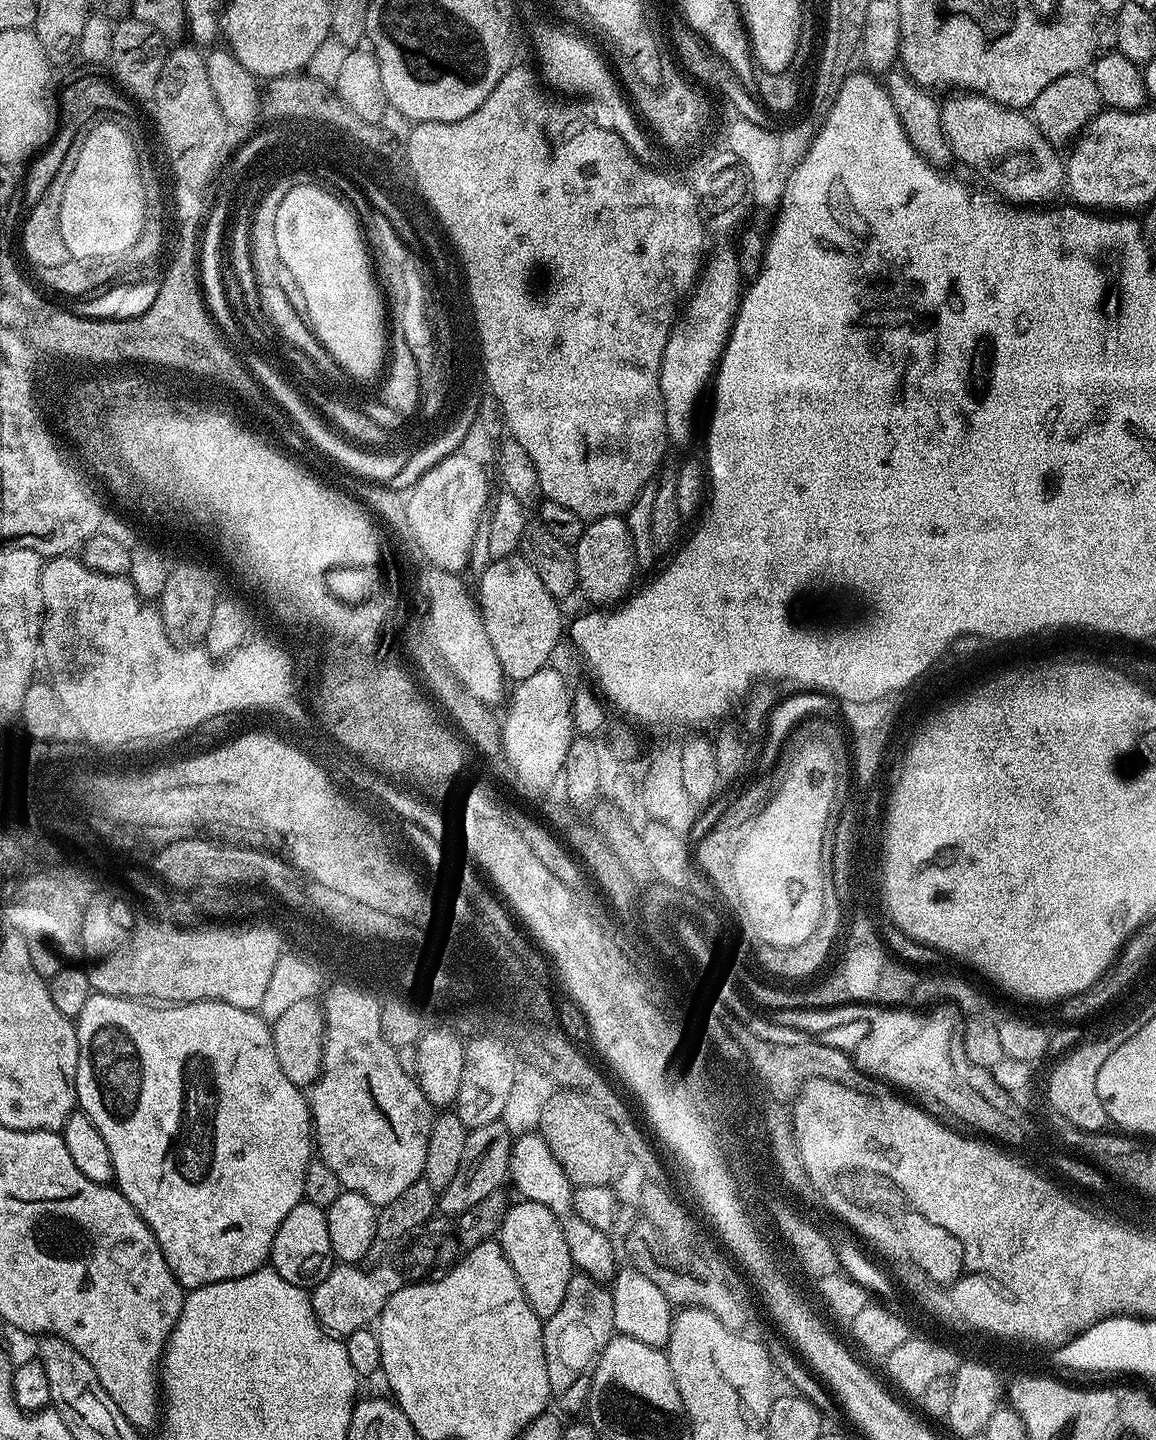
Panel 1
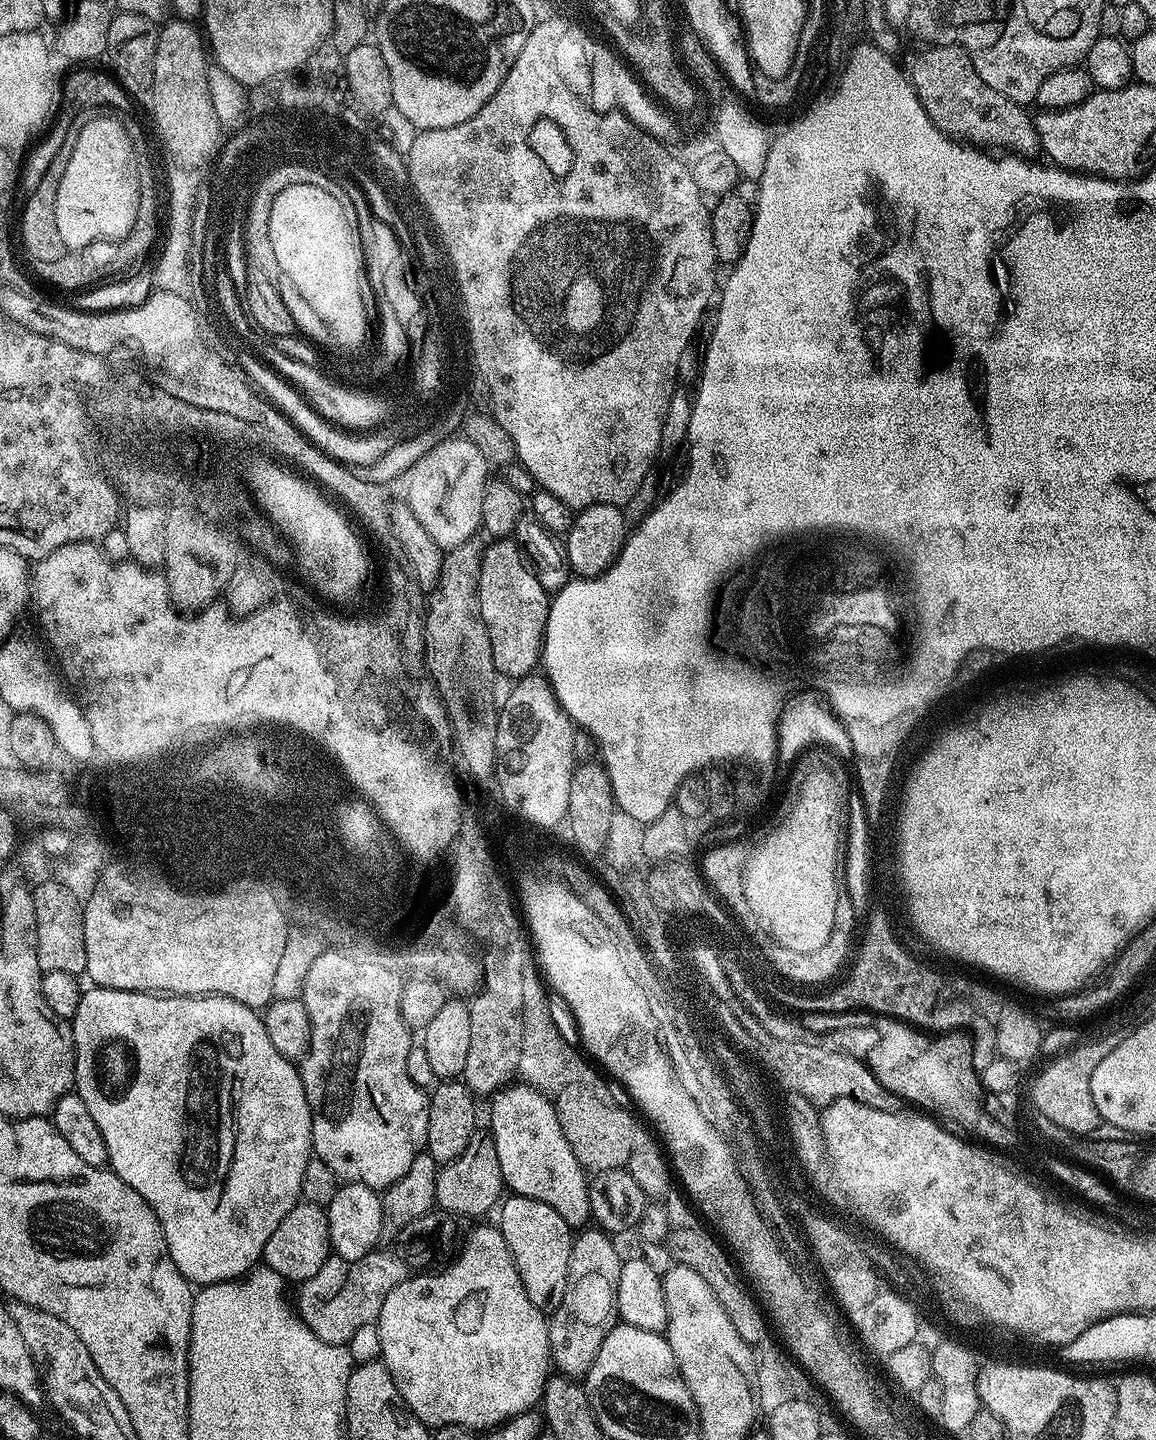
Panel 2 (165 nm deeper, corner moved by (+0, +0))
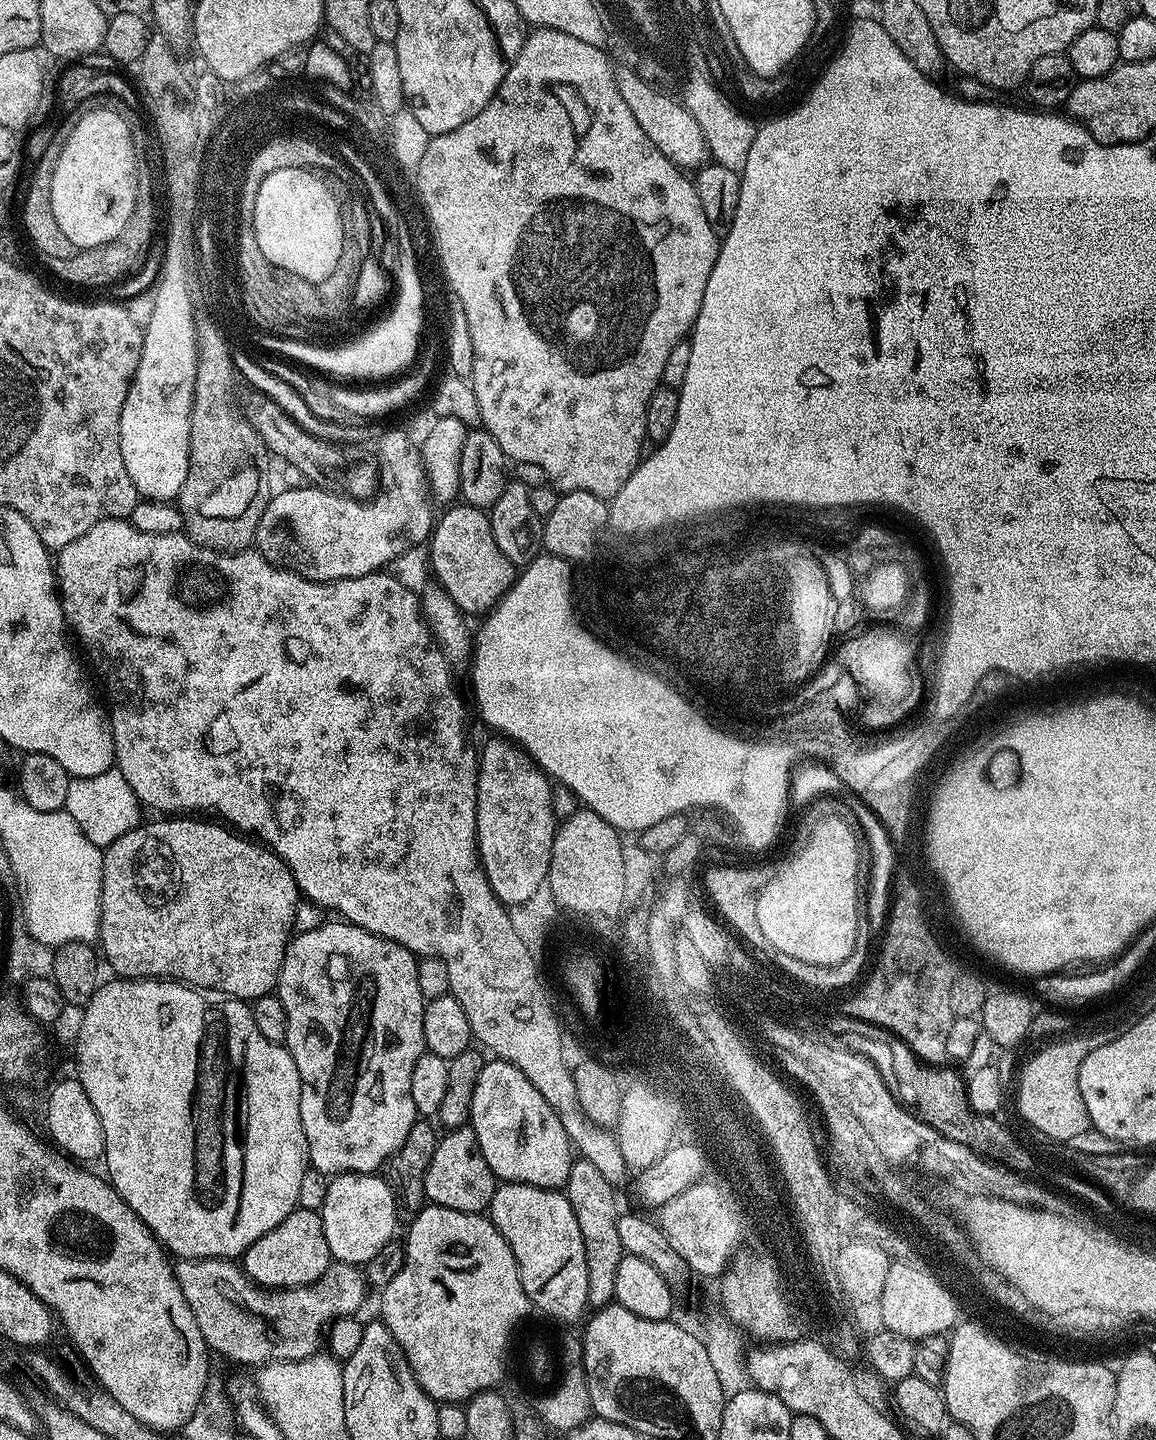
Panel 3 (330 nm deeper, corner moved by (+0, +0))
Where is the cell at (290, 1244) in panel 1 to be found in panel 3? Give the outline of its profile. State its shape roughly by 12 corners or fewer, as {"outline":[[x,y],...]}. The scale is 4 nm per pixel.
{"outline":[[299,1206],[242,1257],[261,1288],[322,1278],[333,1259],[320,1213]]}

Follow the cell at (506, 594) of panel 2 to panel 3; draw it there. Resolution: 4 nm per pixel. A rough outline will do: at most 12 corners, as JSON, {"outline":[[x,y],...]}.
{"outline":[[460,502],[435,521],[431,575],[483,617],[518,575],[485,509]]}

